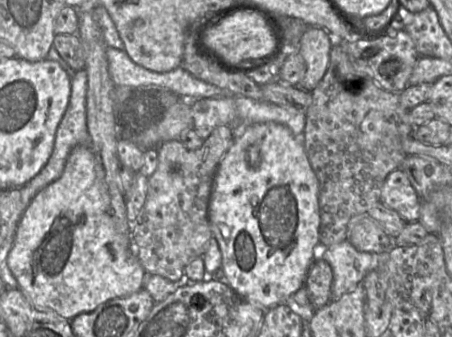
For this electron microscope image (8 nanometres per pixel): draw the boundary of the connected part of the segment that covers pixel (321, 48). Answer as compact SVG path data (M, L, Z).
M308 27L302 35L297 51L305 62L305 72L299 87L312 91L324 77L330 61L330 50L334 39L318 27Z

